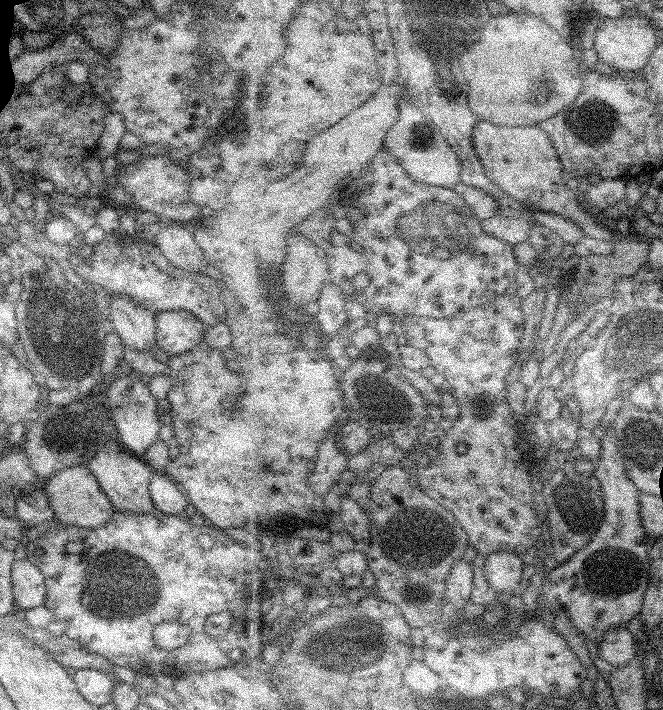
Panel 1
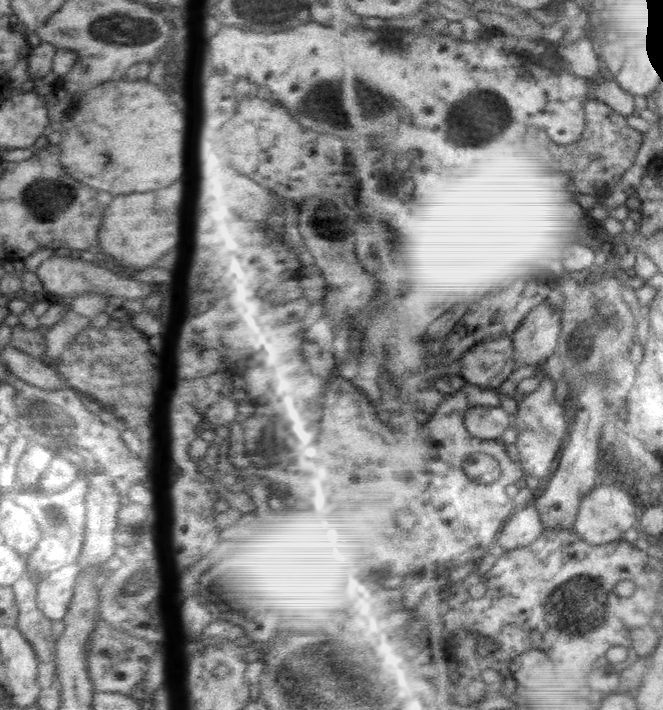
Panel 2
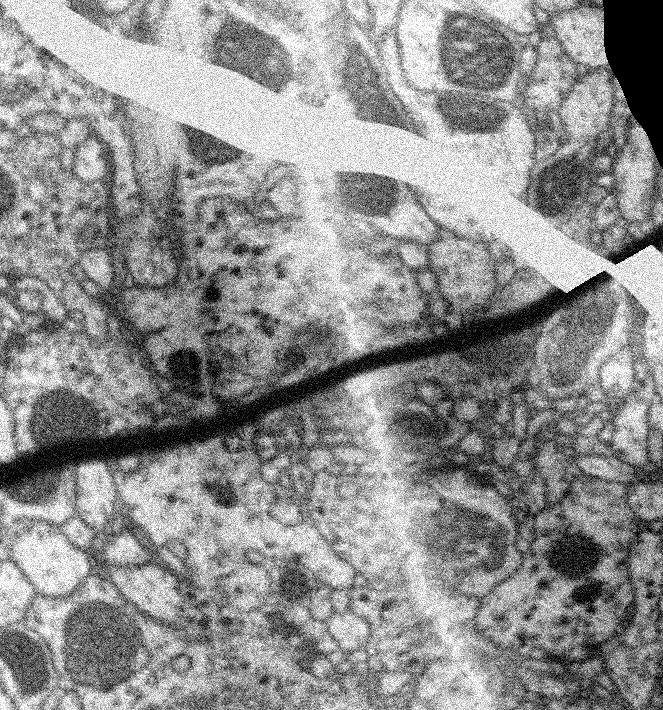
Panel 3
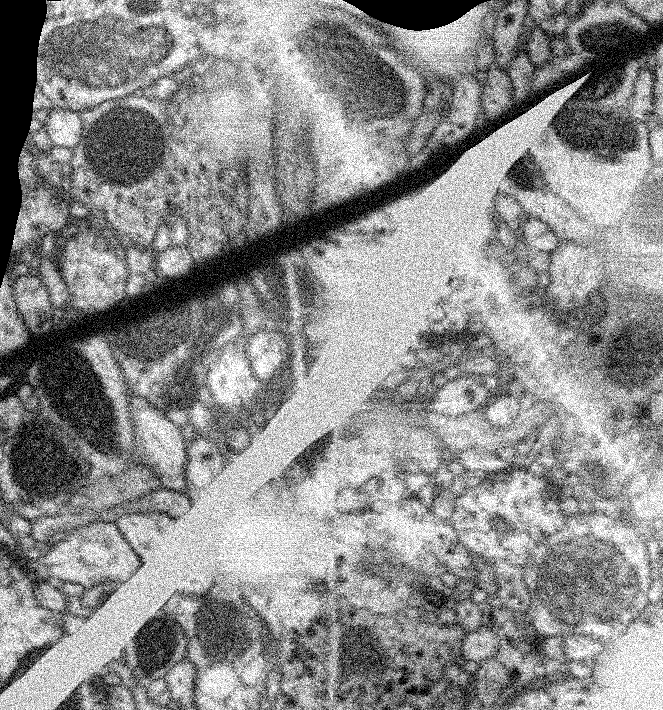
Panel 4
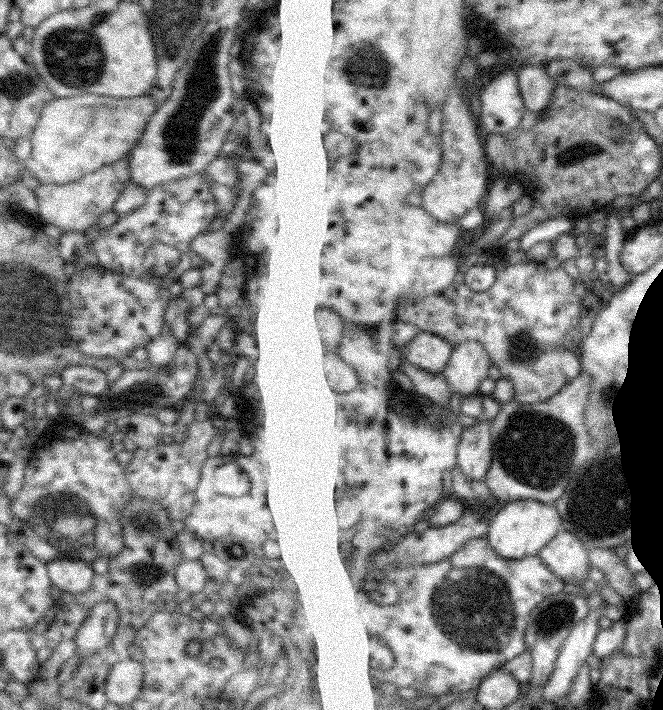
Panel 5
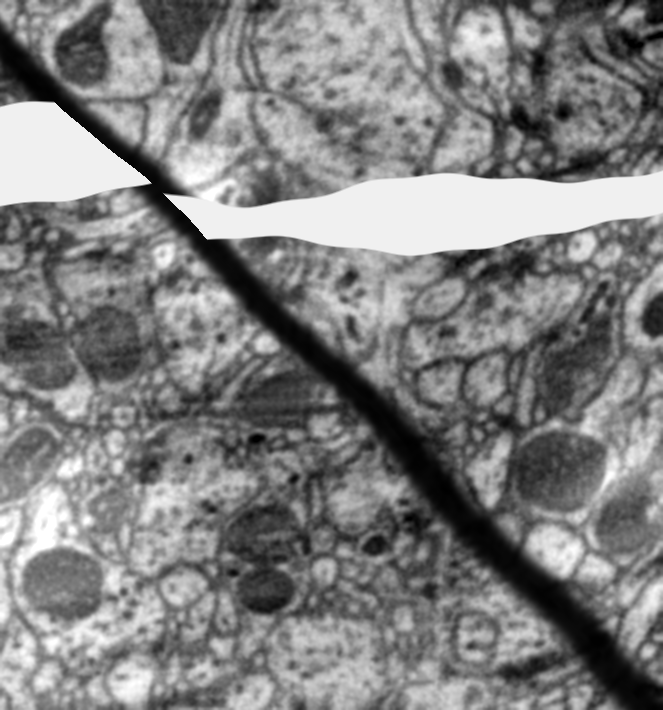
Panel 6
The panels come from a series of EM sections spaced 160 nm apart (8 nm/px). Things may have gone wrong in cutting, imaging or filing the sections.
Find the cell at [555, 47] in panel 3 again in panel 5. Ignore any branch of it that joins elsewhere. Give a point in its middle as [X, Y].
[11, 105]

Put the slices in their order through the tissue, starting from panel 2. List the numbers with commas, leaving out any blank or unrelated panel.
2, 1, 6, 5, 3, 4

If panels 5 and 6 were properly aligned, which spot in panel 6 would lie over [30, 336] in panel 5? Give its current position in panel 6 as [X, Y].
[122, 367]

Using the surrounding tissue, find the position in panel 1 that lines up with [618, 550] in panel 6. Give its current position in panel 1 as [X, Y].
[18, 503]

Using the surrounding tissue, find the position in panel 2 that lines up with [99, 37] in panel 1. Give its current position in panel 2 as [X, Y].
[512, 70]

